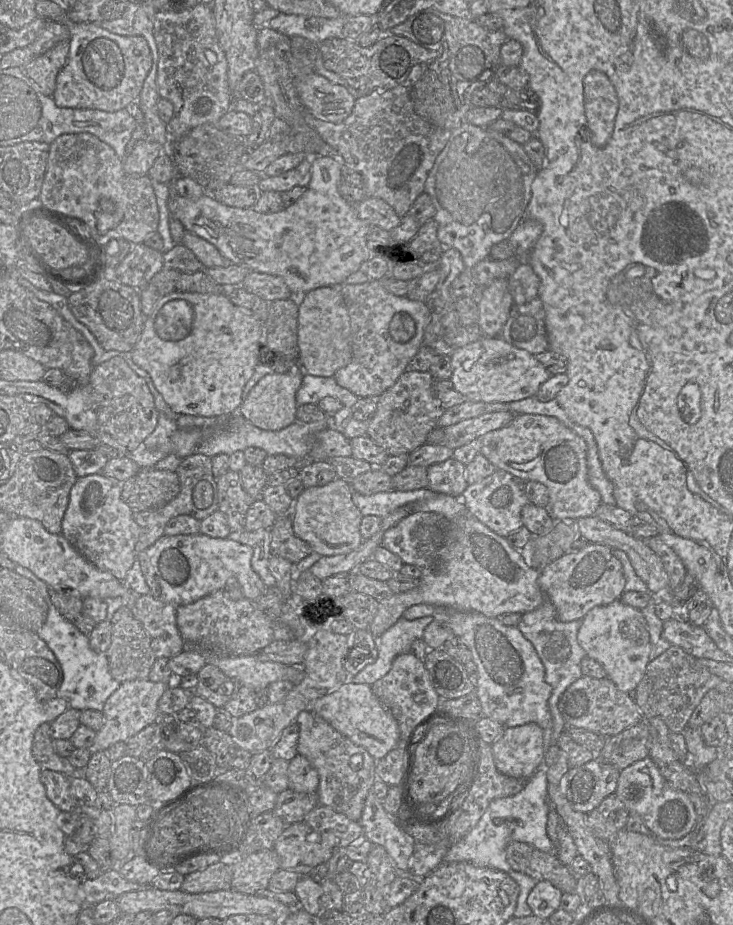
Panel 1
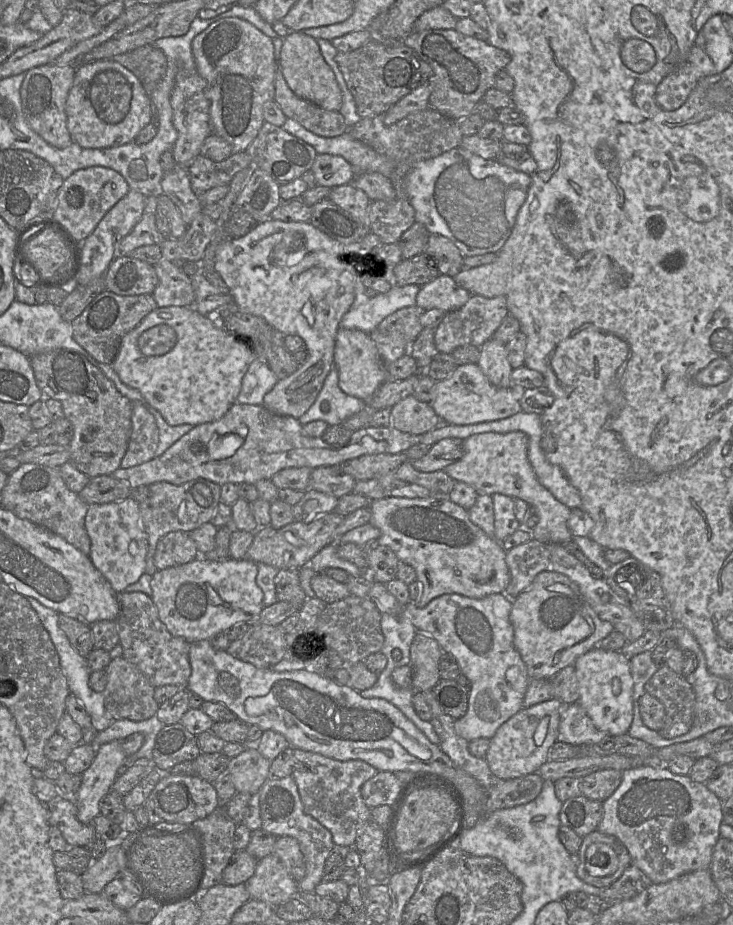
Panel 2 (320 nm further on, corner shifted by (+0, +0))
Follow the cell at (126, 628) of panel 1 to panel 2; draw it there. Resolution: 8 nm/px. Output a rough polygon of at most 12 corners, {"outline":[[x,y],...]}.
{"outline":[[116,656],[106,670],[104,706],[113,720],[157,714],[155,688]]}

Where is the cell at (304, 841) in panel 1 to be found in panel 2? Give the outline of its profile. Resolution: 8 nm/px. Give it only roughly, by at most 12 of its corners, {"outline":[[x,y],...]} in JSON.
{"outline":[[274,854],[245,883],[250,899],[276,908],[299,884]]}

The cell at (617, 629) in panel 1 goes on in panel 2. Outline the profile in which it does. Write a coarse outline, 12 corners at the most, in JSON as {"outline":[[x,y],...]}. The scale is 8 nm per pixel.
{"outline":[[595,647],[573,664],[578,704],[609,736],[633,720],[630,659]]}

